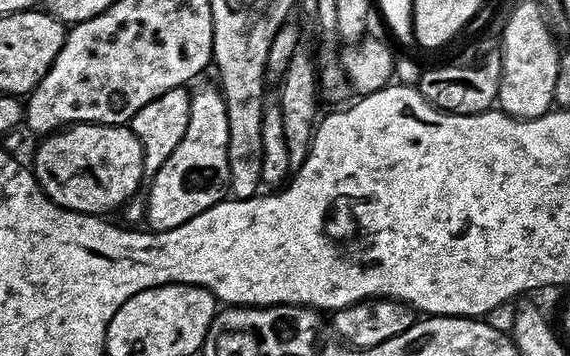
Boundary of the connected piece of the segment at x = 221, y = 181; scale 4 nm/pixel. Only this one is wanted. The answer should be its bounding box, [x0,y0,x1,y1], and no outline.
[145,85,231,230]

